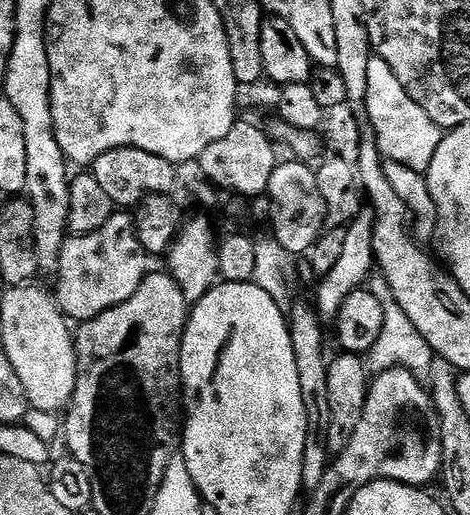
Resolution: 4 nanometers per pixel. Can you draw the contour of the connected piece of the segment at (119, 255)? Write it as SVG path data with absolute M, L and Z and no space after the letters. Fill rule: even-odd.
M115 213L102 228L87 235L71 234L60 249L56 302L67 320L85 321L109 307L128 301L146 280L148 256L140 245L136 219L130 213Z

